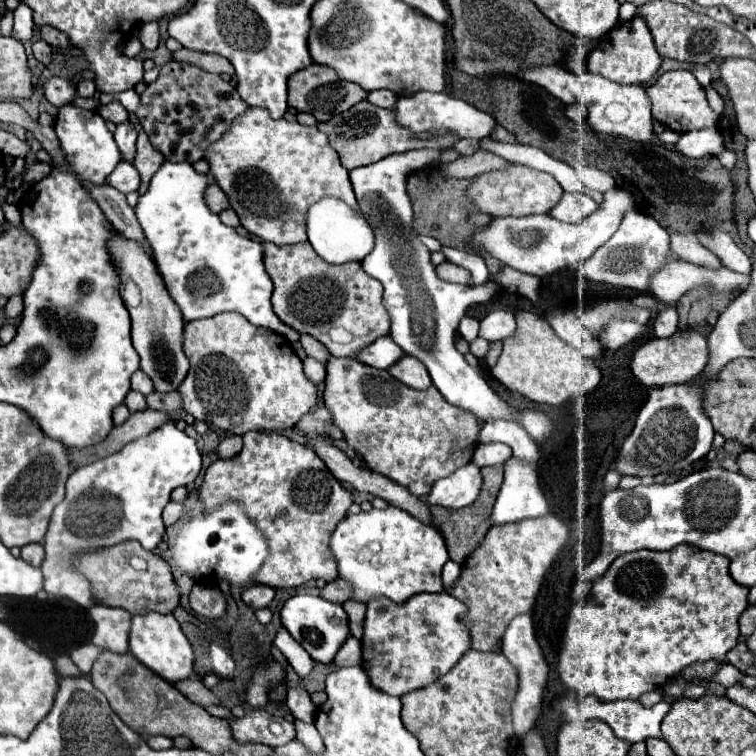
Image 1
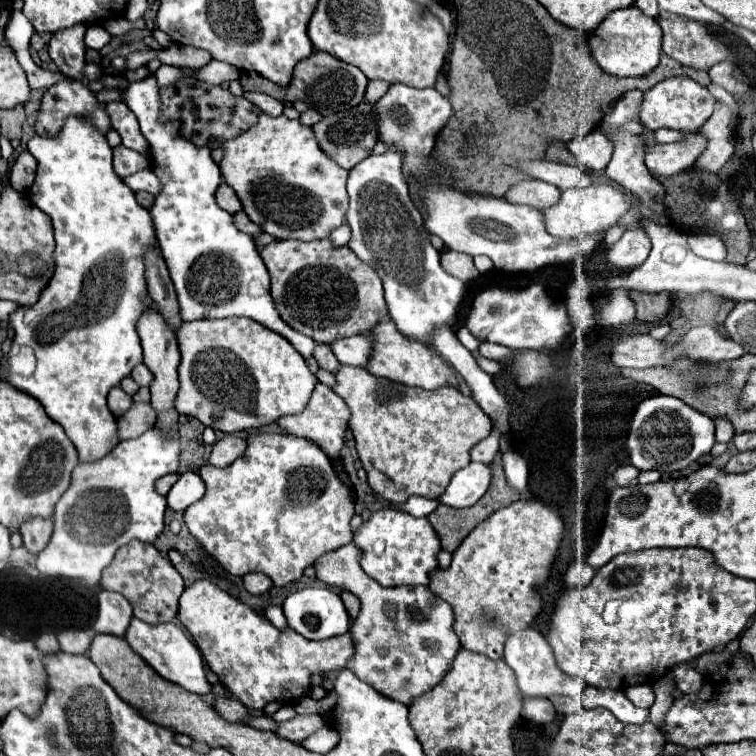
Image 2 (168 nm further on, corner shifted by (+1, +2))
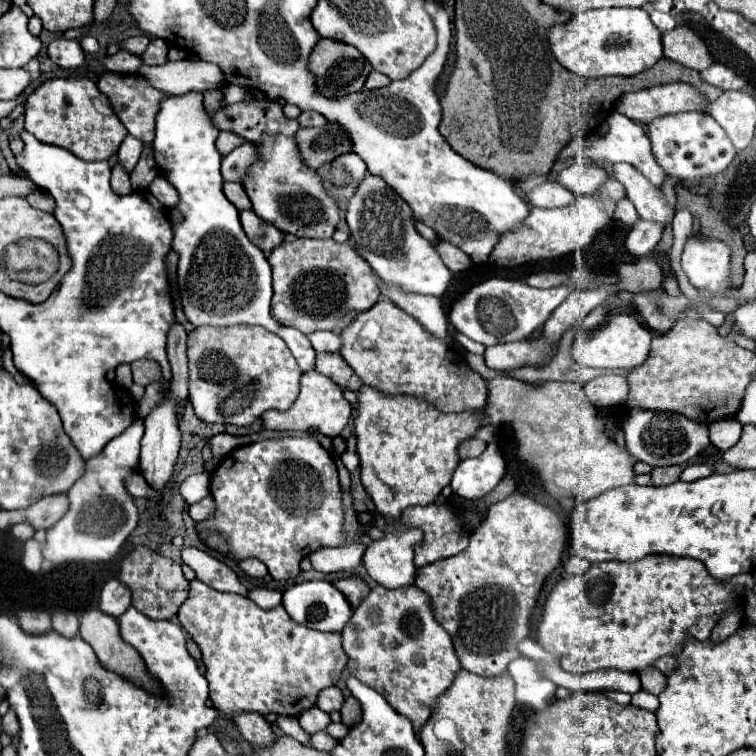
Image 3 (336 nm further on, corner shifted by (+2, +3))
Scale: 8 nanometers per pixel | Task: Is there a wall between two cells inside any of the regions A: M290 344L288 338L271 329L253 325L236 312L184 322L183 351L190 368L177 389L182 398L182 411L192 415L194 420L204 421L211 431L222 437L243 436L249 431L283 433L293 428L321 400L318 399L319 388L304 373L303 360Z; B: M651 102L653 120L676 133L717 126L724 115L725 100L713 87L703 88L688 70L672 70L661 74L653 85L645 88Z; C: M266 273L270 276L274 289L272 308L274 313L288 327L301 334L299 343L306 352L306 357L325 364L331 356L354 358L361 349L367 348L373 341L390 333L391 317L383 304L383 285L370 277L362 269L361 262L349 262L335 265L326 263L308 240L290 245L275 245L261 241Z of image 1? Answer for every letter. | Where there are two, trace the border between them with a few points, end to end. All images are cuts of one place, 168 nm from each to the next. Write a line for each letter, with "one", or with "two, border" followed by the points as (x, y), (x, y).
A: one
B: two, border (705, 88), (707, 103), (720, 116)
C: two, border (301, 334), (305, 333), (313, 336), (331, 355)

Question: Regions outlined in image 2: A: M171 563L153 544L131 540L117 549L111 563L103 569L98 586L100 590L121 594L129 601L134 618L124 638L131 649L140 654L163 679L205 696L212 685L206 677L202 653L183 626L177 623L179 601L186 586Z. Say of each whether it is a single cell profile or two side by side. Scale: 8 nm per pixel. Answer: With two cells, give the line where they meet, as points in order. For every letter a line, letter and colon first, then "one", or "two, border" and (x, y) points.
A: two, border (134, 618), (140, 618), (149, 623), (176, 621)

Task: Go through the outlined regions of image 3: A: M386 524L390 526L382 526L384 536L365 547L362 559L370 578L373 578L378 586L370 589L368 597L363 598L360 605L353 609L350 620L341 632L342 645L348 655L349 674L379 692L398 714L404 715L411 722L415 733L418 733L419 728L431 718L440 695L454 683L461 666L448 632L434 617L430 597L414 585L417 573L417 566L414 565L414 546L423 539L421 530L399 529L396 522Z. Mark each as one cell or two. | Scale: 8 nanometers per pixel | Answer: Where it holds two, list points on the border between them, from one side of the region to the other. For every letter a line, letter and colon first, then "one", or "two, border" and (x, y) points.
A: two, border (378, 585), (388, 588), (413, 585)

